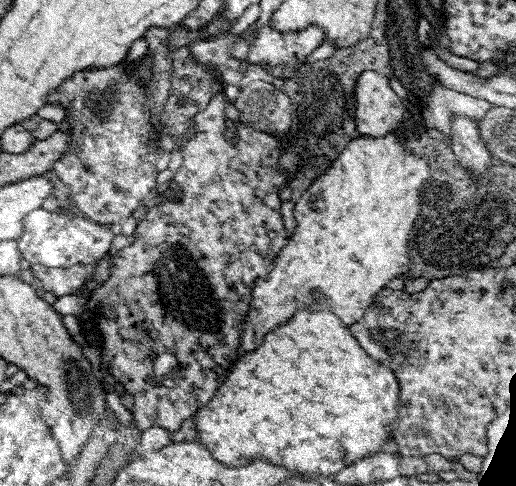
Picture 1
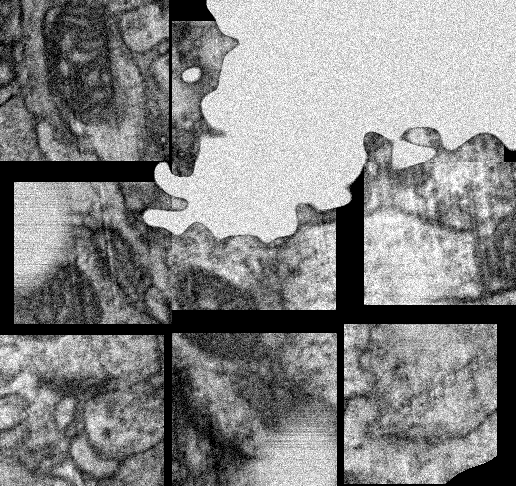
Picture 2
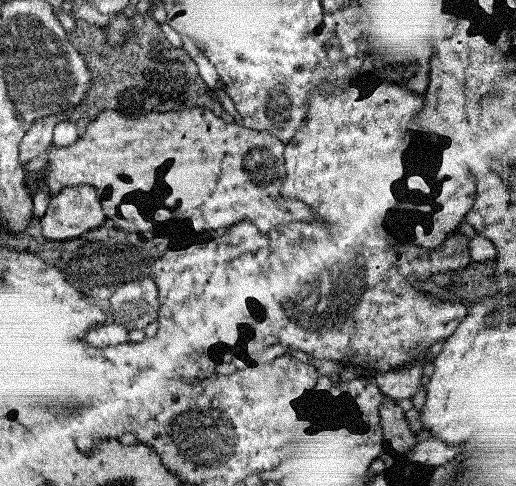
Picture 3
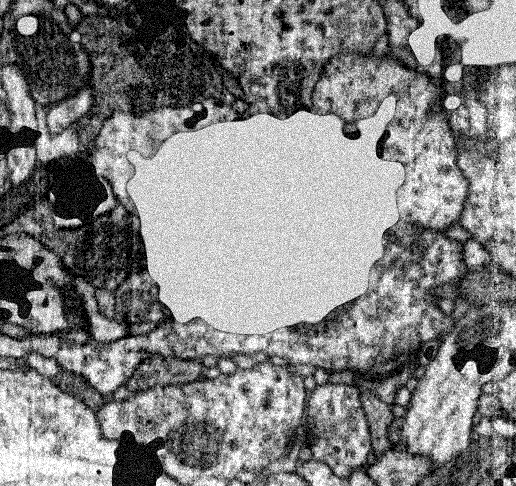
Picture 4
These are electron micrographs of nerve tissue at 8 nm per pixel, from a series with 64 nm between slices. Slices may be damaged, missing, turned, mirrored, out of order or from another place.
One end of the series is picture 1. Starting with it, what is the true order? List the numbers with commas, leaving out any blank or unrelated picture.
1, 4, 3, 2

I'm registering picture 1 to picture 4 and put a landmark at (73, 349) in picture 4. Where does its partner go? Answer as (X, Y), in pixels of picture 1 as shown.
(241, 30)

